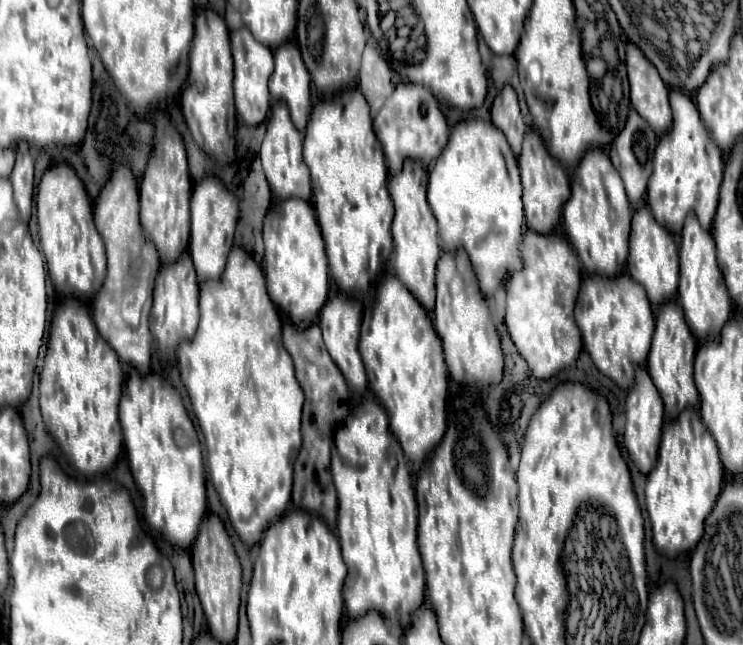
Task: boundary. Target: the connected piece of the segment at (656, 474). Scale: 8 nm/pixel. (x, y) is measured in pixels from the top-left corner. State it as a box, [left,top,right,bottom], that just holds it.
[645,407,723,557]

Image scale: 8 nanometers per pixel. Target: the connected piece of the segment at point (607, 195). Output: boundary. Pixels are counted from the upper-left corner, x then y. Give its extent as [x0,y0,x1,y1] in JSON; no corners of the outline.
[563,149,631,277]

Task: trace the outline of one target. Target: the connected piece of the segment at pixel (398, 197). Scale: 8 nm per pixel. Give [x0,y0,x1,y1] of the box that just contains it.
[389,159,439,311]

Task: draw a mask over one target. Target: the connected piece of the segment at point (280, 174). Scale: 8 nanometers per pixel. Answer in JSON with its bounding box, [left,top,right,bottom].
[261,101,311,201]

